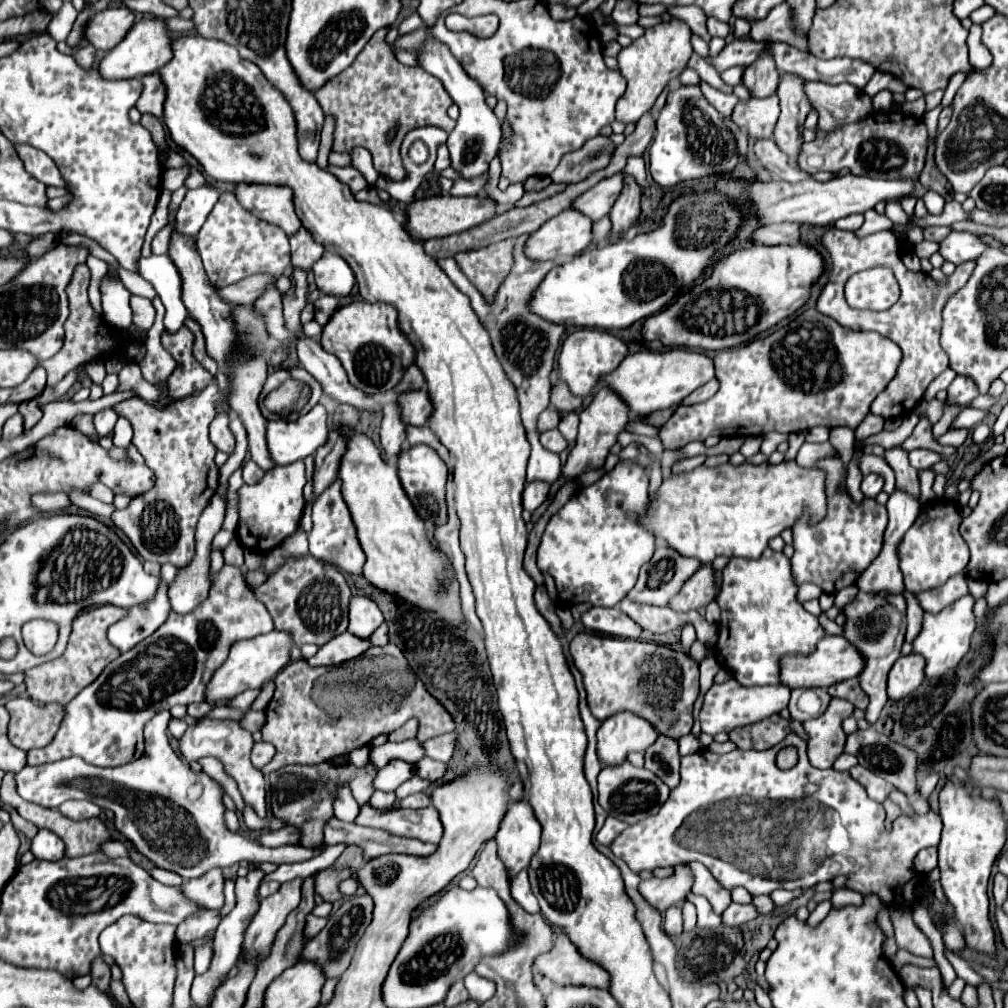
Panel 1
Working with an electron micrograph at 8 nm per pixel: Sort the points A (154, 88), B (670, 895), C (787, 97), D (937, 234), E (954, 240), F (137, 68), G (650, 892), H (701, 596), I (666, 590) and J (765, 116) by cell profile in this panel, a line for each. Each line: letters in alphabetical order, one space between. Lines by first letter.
A
B G
C
D
E
F
H
I
J

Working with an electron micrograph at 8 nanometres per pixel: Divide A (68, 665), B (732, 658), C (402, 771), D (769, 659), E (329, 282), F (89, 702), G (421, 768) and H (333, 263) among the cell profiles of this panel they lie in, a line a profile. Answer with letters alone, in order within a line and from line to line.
A
B D
C
E H
F
G

